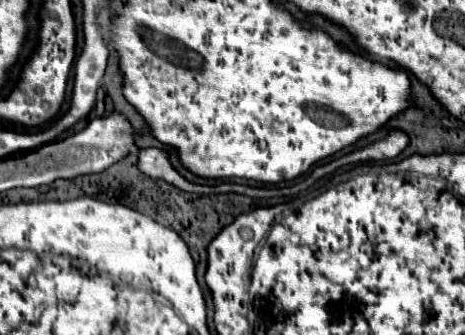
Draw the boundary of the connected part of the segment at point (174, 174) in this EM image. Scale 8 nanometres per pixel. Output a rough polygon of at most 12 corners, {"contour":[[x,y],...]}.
{"contour":[[140,149],[136,167],[150,179],[192,187],[172,167],[166,149]]}

